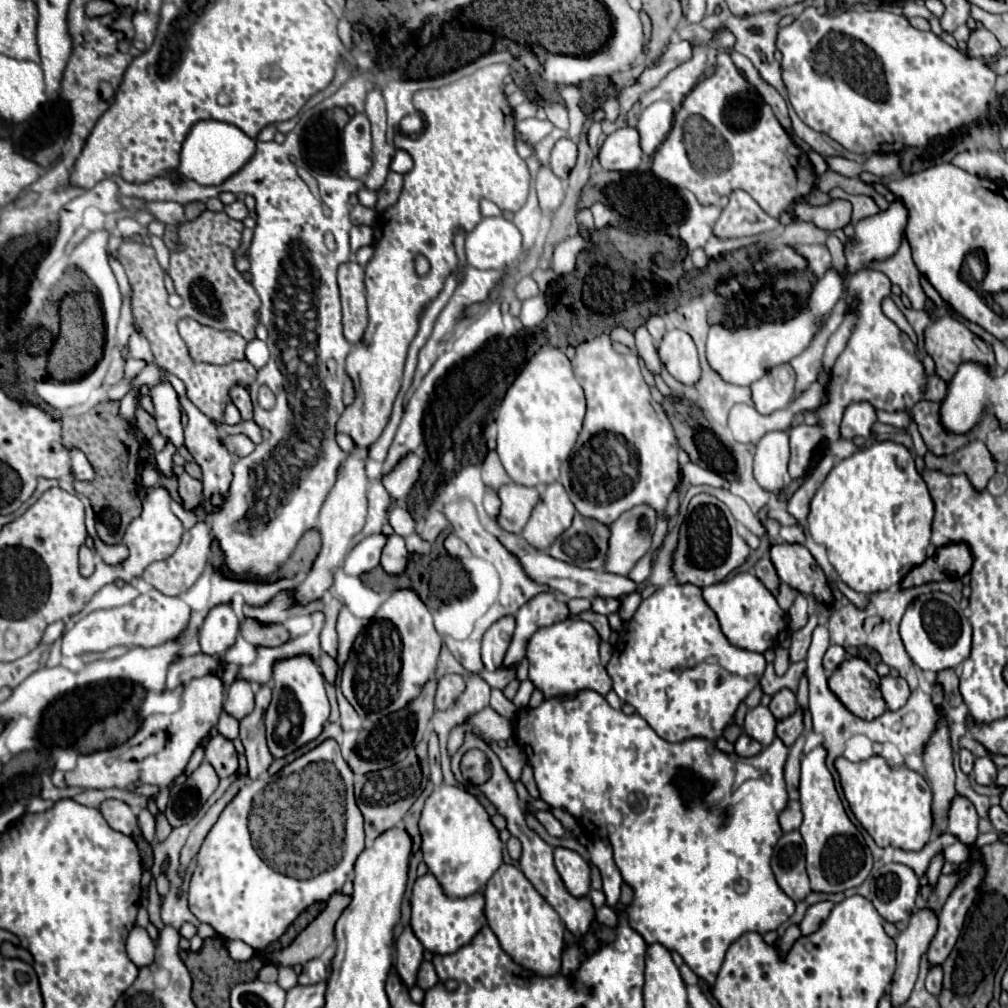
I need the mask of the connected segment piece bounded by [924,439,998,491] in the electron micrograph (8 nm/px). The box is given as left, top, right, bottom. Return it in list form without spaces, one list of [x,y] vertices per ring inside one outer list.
[[[970,441],[966,447],[950,453],[936,457],[930,451],[924,455],[926,467],[954,475],[954,473],[966,473],[974,489],[984,489],[988,479],[998,471],[998,461],[994,455],[988,451],[984,441]]]

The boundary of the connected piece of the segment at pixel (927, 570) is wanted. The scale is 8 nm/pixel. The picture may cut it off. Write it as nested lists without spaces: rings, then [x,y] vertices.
[[[954,543],[952,547],[940,547],[932,557],[924,563],[916,565],[902,581],[902,589],[918,587],[930,581],[946,581],[946,579],[960,579],[972,567],[972,555],[964,543]]]

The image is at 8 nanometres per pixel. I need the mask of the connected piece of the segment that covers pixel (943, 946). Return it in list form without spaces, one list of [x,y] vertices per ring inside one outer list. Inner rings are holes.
[[[976,861],[970,869],[970,875],[958,883],[958,887],[952,891],[952,895],[944,903],[942,913],[938,917],[938,921],[940,921],[938,931],[926,953],[930,967],[942,965],[944,959],[954,949],[954,945],[960,937],[960,929],[964,925],[966,913],[968,913],[968,907],[972,905],[972,901],[976,897],[976,887],[980,885],[982,875],[984,875],[984,867],[982,867],[982,863]]]

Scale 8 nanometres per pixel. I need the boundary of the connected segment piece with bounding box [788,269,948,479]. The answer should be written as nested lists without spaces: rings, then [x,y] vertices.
[[[862,269],[858,271],[850,283],[850,287],[856,287],[860,297],[860,317],[852,331],[852,337],[846,345],[846,349],[838,355],[832,375],[830,375],[830,391],[826,391],[826,403],[820,403],[816,409],[818,425],[794,425],[790,429],[790,465],[788,473],[792,479],[798,479],[806,473],[812,455],[816,447],[824,439],[842,439],[840,437],[840,421],[844,409],[852,401],[870,401],[876,409],[888,412],[910,411],[920,399],[930,401],[942,401],[946,395],[946,383],[932,375],[924,375],[924,367],[916,357],[914,343],[910,337],[896,327],[894,321],[890,321],[882,309],[880,303],[884,297],[890,295],[890,279],[874,269]]]

